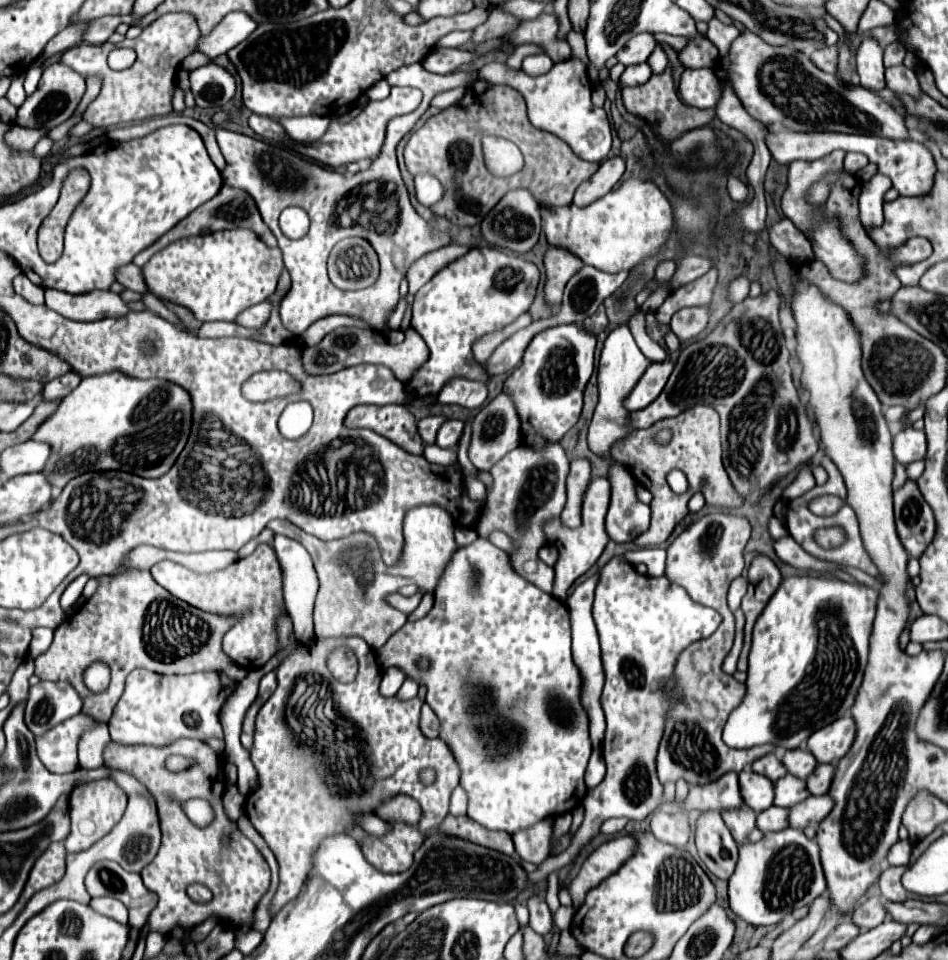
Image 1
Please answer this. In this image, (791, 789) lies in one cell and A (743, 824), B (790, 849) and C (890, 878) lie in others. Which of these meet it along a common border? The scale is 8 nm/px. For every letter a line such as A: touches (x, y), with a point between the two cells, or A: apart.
A: apart
B: apart
C: apart

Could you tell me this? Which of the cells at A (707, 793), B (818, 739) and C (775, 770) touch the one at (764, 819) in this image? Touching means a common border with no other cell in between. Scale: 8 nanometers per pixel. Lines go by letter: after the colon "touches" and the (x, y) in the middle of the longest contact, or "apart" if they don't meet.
A: apart
B: apart
C: apart

